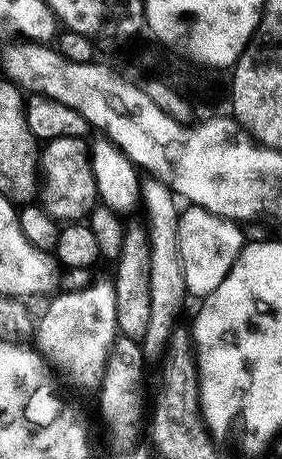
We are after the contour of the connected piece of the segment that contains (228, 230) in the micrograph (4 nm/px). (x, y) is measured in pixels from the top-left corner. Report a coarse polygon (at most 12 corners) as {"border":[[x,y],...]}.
{"border":[[203,206],[178,216],[186,293],[207,298],[244,245],[237,221]]}

